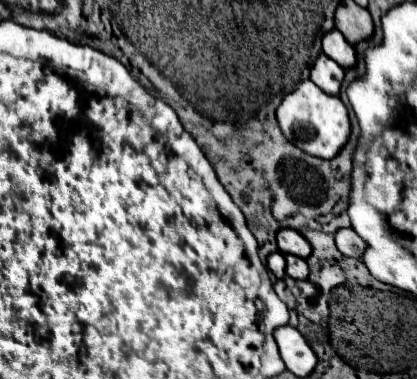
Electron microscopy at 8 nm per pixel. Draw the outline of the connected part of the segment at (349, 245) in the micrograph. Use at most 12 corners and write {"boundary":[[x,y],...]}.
{"boundary":[[352,228],[336,232],[336,246],[350,258],[360,258],[364,240]]}

